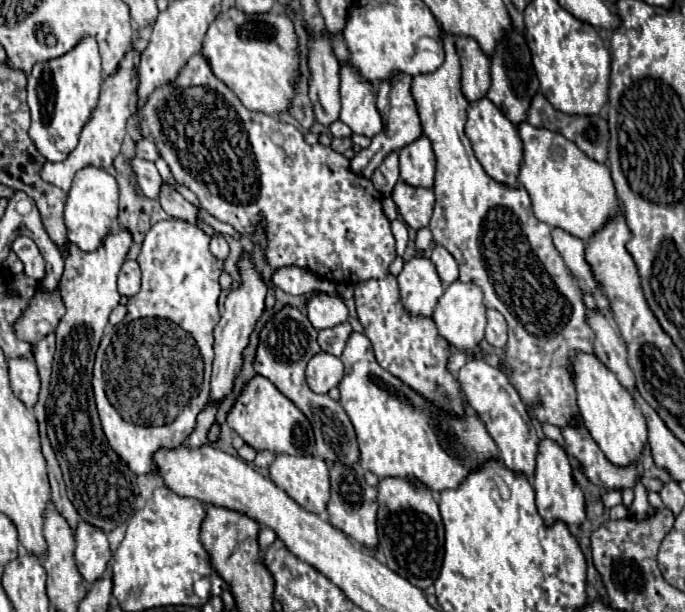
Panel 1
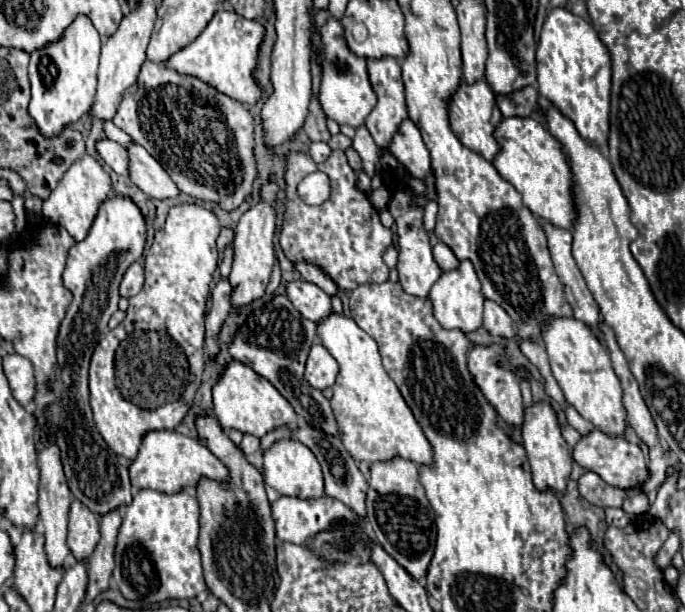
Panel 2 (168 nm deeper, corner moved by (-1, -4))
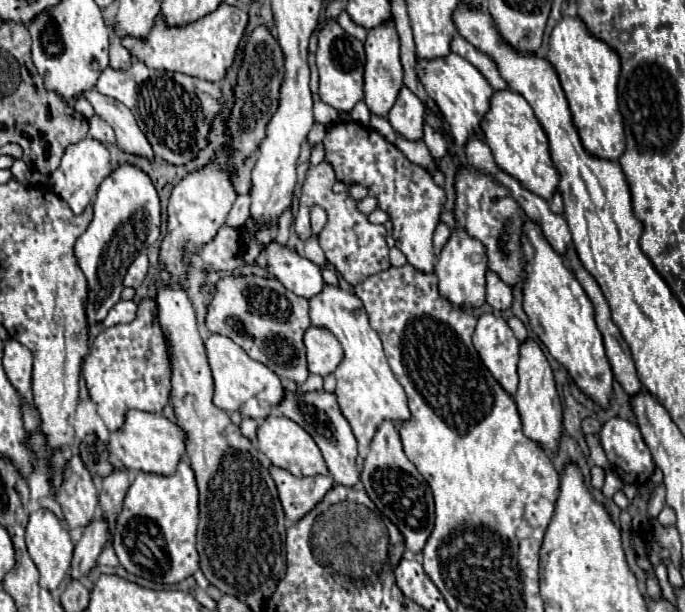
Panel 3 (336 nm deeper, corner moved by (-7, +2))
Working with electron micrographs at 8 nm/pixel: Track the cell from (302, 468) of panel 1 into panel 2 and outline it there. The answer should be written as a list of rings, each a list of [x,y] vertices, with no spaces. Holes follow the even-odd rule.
[[[281,439],[269,451],[263,453],[263,475],[265,481],[275,487],[281,495],[297,497],[297,499],[319,499],[325,495],[323,489],[323,473],[317,457],[309,447],[297,443],[295,439]]]

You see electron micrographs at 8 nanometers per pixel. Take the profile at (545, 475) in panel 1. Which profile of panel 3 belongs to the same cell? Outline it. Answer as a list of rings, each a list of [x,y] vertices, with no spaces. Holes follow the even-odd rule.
[[[527,339],[525,343],[519,345],[517,373],[519,373],[519,387],[517,387],[517,393],[513,395],[513,399],[517,403],[517,409],[519,409],[519,415],[523,421],[523,431],[527,437],[537,441],[545,451],[555,453],[561,431],[563,431],[563,407],[561,407],[561,399],[557,395],[551,365],[549,365],[545,353],[541,351],[541,347],[533,339]]]

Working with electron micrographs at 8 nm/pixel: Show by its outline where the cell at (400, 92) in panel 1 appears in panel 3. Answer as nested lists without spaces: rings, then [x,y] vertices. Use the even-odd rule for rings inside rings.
[[[387,19],[385,23],[369,29],[367,41],[365,41],[365,83],[363,83],[363,101],[367,103],[369,111],[375,115],[387,115],[391,105],[395,103],[395,97],[399,89],[403,87],[403,67],[399,61],[399,35],[395,29],[395,21]]]

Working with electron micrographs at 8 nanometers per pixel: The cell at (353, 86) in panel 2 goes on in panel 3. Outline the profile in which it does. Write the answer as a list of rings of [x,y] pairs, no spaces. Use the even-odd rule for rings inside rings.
[[[329,21],[317,35],[315,61],[319,69],[319,95],[321,101],[337,111],[349,113],[357,101],[363,99],[363,43],[345,33],[337,21]]]

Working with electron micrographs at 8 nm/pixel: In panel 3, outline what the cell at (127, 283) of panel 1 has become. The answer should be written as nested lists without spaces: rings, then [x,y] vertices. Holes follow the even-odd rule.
[[[141,253],[141,255],[131,263],[131,267],[127,269],[127,275],[125,275],[125,279],[123,279],[123,285],[137,289],[137,287],[143,283],[145,275],[147,275],[147,255]]]

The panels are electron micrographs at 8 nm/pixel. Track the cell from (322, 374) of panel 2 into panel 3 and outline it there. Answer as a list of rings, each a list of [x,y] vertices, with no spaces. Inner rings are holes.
[[[311,325],[303,337],[305,351],[307,351],[307,365],[311,373],[321,377],[335,371],[339,361],[343,359],[343,349],[335,335],[329,329]]]

